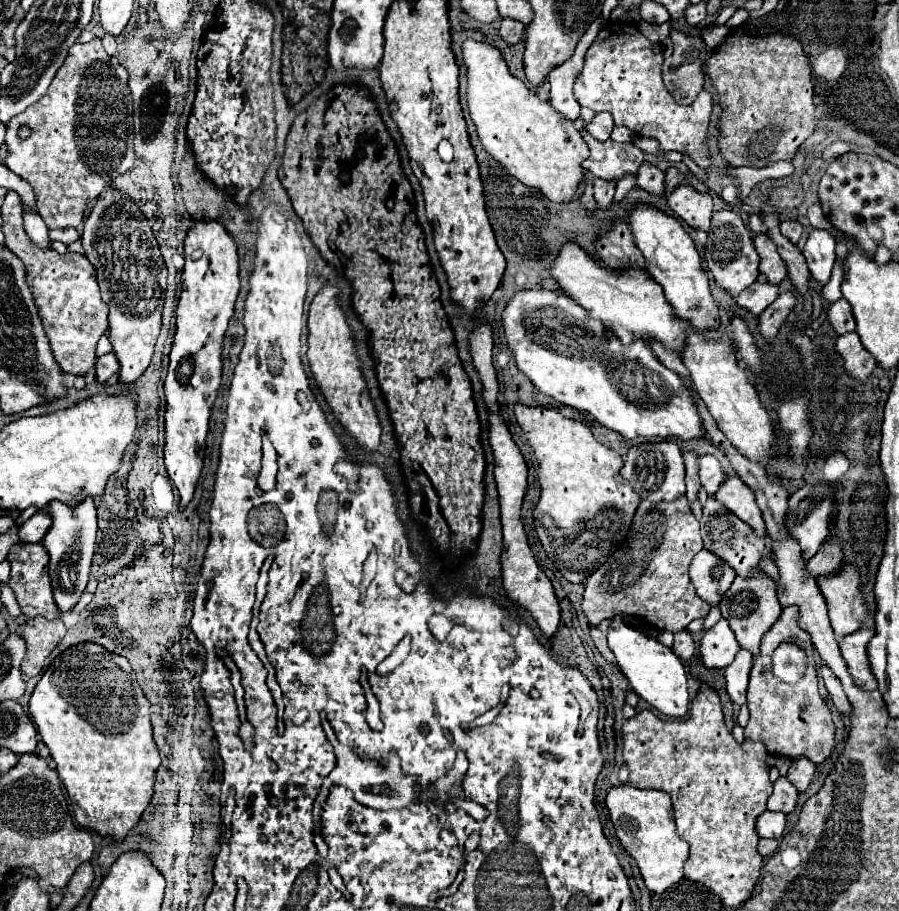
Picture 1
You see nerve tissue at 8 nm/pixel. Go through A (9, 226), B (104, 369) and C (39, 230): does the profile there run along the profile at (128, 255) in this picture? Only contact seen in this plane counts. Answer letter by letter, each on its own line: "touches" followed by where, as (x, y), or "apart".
A: touches (99, 290)
B: touches (118, 362)
C: apart

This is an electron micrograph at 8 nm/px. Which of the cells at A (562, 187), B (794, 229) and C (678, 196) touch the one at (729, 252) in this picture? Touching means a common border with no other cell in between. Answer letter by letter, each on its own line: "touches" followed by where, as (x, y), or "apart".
A: apart
B: apart
C: touches (710, 219)

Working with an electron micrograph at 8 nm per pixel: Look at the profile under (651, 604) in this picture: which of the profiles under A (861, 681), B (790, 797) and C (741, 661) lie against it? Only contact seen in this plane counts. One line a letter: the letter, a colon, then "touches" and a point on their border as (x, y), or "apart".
A: apart
B: apart
C: apart

